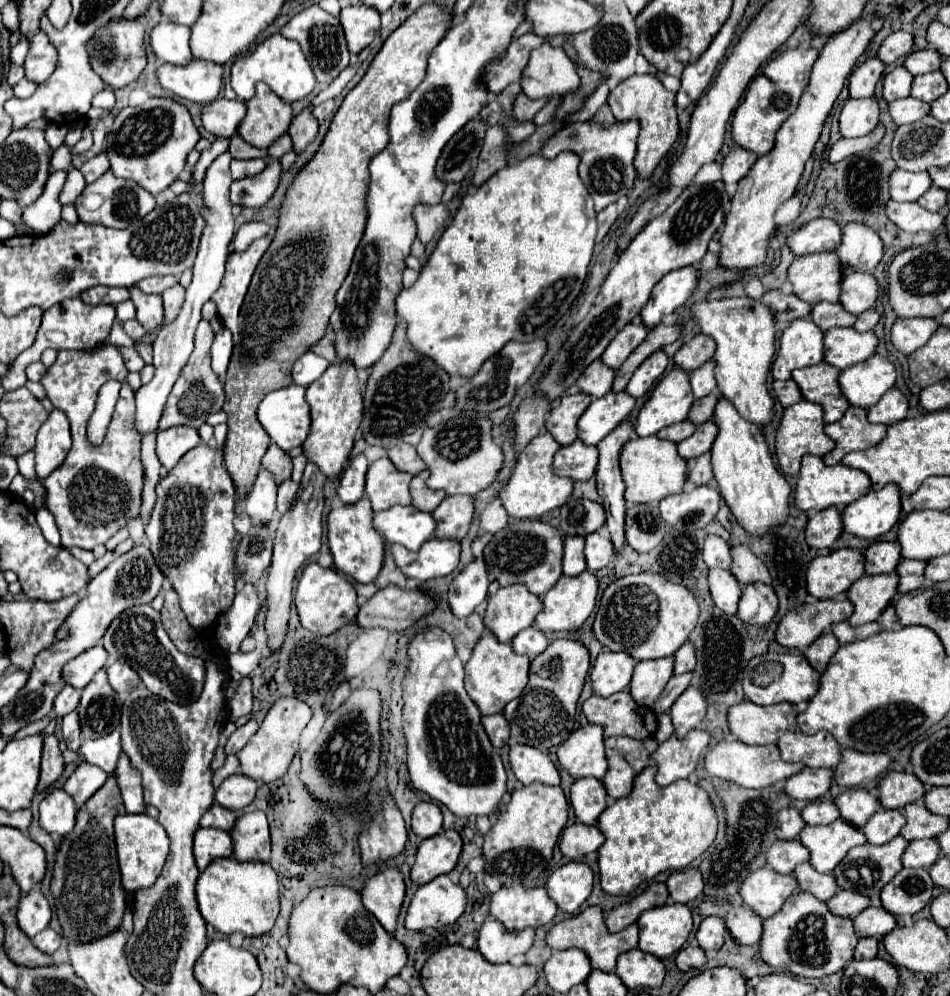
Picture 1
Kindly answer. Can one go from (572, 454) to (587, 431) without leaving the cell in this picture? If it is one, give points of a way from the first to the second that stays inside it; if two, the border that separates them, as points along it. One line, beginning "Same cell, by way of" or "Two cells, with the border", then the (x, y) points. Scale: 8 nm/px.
Two cells, with the border (578, 438), (579, 440), (583, 441), (583, 444), (597, 446)

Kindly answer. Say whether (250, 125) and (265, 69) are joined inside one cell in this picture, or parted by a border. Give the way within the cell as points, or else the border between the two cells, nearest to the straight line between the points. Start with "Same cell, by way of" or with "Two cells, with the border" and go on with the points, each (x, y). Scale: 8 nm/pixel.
Two cells, with the border (245, 102), (251, 100), (255, 95), (255, 84), (264, 82), (278, 97), (291, 104)

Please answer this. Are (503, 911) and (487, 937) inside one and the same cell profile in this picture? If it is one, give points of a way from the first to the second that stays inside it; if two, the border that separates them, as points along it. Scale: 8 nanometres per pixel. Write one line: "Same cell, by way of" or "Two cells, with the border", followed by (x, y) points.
Two cells, with the border (490, 915), (494, 916), (495, 920), (498, 920), (500, 921), (500, 923), (503, 923), (504, 927), (506, 927), (508, 931), (535, 928)

